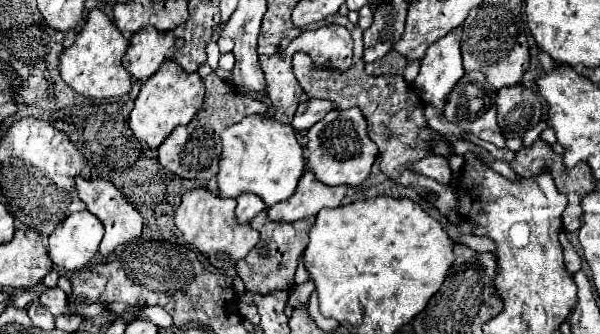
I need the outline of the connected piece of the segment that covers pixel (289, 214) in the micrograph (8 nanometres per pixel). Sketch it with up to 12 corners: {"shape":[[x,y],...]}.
{"shape":[[311,171],[287,201],[269,207],[271,221],[313,217],[337,207],[347,187],[323,185]]}

